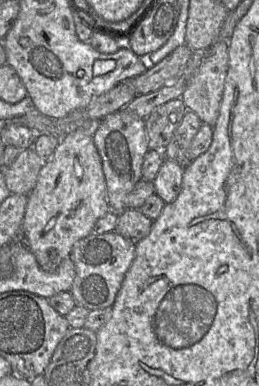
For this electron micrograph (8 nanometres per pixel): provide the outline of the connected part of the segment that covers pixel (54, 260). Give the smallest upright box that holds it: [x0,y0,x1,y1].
[21,129,111,272]

